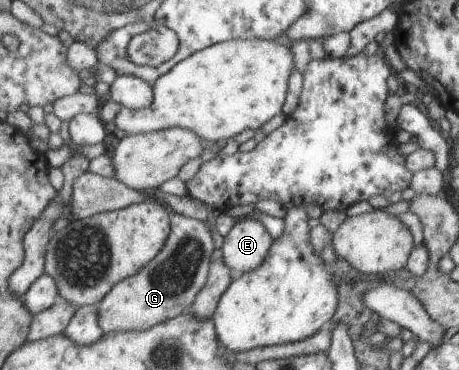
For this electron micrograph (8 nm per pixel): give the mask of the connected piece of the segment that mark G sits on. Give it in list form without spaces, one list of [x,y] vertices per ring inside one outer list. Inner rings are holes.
[[[174,212],[174,230],[163,251],[138,274],[117,284],[101,302],[101,323],[105,332],[147,331],[190,312],[211,279],[216,250],[209,224],[195,216]]]

